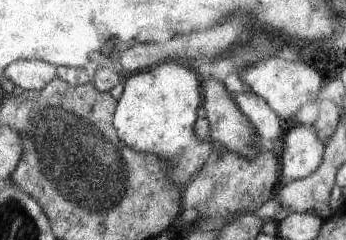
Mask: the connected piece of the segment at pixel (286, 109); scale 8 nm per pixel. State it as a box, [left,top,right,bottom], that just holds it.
[237,54,325,121]

